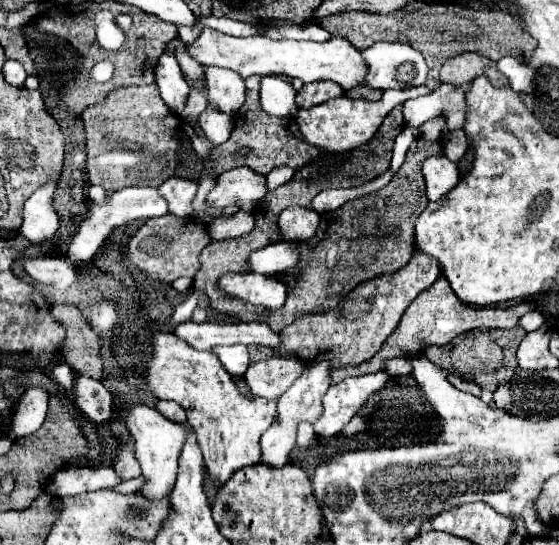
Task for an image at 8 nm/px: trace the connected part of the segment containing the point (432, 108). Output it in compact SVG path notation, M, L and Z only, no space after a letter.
M441 84L433 90L433 94L407 100L403 104L403 118L407 126L419 128L427 120L443 116L447 120L449 130L459 130L465 122L465 98L457 86Z

